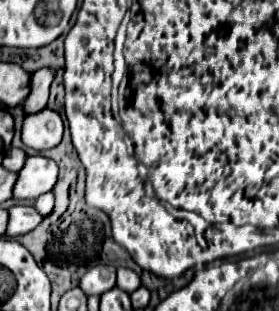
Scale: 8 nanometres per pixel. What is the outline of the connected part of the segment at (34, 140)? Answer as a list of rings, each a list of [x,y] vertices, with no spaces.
[[[44,108],[36,114],[26,114],[22,122],[22,142],[32,150],[48,150],[62,140],[62,118],[58,112]]]

